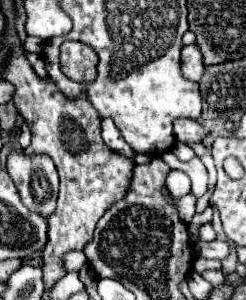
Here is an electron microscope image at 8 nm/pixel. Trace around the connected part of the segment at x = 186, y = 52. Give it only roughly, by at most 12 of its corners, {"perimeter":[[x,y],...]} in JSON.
{"perimeter":[[197,45],[181,51],[181,71],[185,79],[199,81],[203,61]]}

